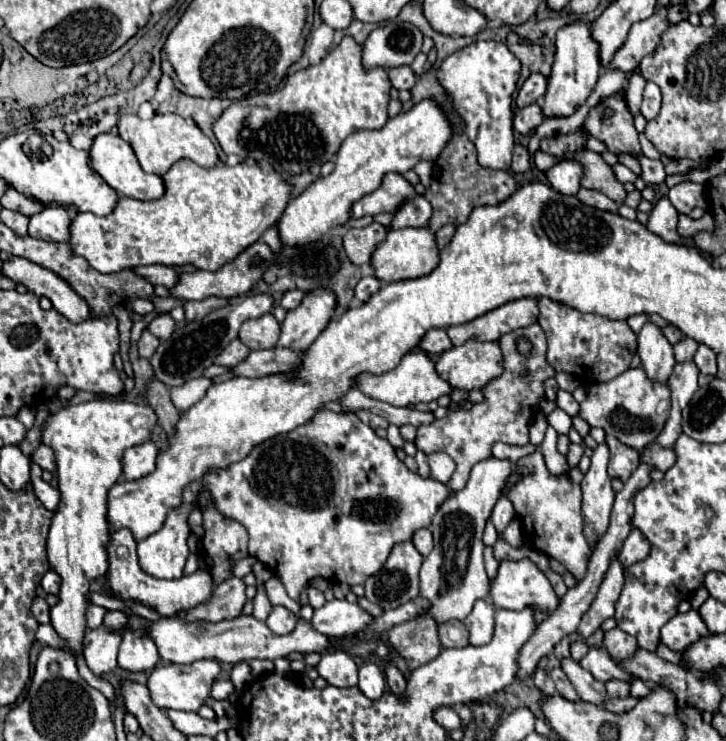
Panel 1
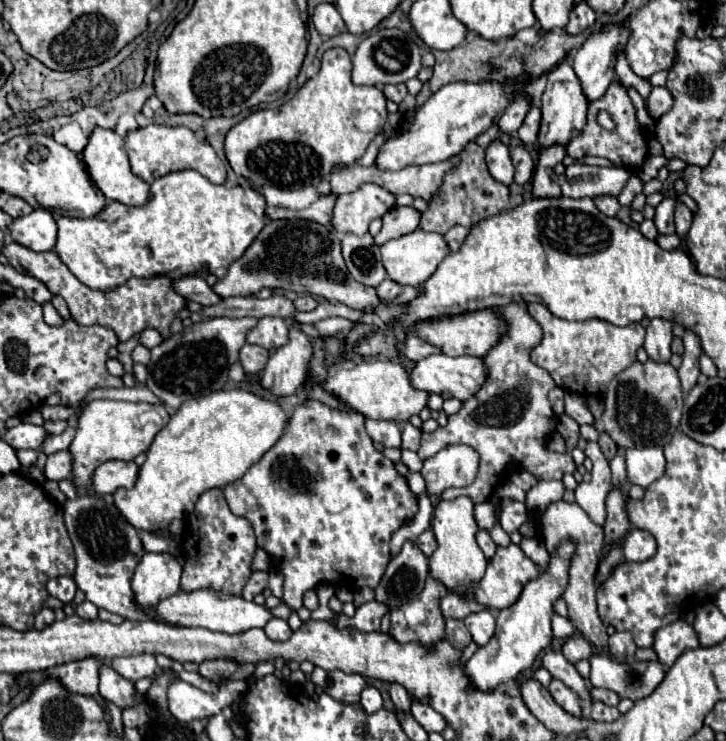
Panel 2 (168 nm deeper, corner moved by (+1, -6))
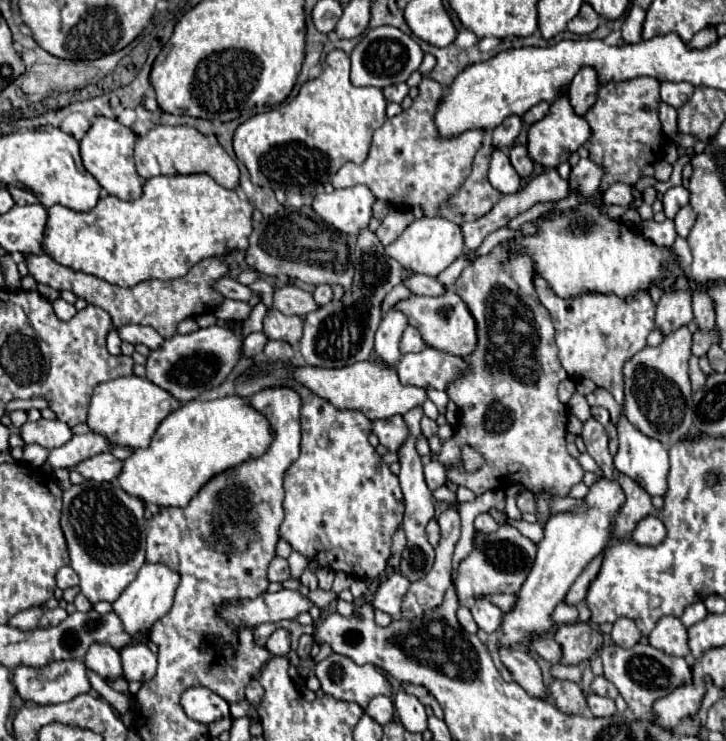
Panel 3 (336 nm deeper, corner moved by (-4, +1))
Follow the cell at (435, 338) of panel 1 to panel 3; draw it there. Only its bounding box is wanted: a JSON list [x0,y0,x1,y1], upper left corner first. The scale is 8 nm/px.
[399,325,429,355]

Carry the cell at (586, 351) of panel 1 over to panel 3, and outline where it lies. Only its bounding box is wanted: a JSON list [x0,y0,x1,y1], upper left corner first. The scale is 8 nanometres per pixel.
[533,275,655,403]

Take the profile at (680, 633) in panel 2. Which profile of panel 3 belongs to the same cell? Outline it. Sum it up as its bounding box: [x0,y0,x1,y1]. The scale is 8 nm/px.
[649,617,691,657]

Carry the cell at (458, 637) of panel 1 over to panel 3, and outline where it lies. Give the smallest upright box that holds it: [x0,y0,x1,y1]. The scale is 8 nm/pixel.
[457,607,477,633]

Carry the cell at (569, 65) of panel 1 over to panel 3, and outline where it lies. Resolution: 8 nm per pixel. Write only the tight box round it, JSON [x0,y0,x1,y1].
[529,93,591,167]

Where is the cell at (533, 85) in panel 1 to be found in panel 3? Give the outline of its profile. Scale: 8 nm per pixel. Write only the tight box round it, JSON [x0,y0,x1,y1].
[493,117,521,147]

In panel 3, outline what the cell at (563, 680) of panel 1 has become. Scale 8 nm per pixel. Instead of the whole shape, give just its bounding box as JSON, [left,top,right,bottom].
[549,679,587,715]

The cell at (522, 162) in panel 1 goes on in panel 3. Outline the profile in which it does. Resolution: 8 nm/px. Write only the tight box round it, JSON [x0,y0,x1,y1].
[509,143,533,177]

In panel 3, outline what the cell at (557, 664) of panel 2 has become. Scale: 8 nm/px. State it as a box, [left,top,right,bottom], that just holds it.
[531,635,561,663]

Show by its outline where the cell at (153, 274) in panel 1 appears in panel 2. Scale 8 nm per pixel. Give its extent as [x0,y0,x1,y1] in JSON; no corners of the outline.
[174,276,222,306]

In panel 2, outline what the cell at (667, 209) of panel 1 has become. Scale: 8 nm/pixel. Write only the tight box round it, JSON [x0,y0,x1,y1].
[654,198,676,234]

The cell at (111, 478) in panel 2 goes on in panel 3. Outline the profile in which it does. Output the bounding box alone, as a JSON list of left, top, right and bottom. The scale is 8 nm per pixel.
[75,451,123,483]

